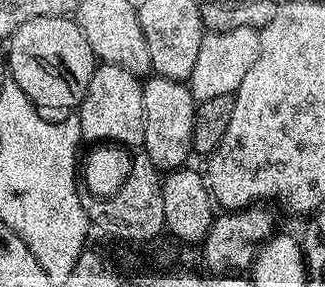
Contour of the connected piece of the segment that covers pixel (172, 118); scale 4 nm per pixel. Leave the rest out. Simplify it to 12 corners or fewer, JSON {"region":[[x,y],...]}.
{"region":[[143,83],[143,153],[161,172],[193,157],[187,85]]}

